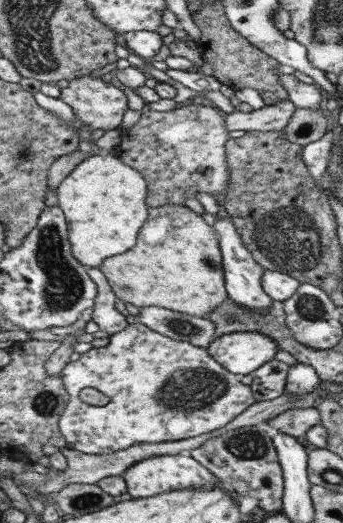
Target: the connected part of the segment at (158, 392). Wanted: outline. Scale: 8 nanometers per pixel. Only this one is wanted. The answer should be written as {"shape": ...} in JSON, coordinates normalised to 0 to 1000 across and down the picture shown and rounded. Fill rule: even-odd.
{"shape":[[[399,612],[394,618],[367,618],[364,625],[344,635],[321,641],[315,658],[297,662],[297,665],[262,665],[251,669],[245,677],[233,679],[233,685],[222,692],[198,692],[187,704],[181,704],[178,713],[169,717],[181,723],[181,736],[192,744],[192,750],[204,753],[204,769],[192,772],[175,801],[169,803],[169,822],[190,841],[190,859],[210,859],[239,868],[327,868],[344,860],[362,860],[379,853],[391,853],[402,847],[449,847],[449,845],[496,845],[513,841],[536,841],[545,837],[560,837],[583,834],[586,830],[601,830],[603,826],[618,826],[636,822],[659,811],[671,809],[682,797],[703,792],[729,776],[729,772],[743,772],[743,763],[732,757],[732,746],[726,738],[711,738],[700,732],[694,719],[662,711],[636,698],[627,688],[603,677],[603,669],[595,665],[571,665],[560,658],[545,654],[496,650],[484,642],[469,642],[461,635],[437,631],[429,623]],[[236,742],[280,742],[297,750],[297,753],[315,757],[321,763],[315,772],[306,776],[257,776],[257,772],[239,772],[227,765],[227,746]]]}

